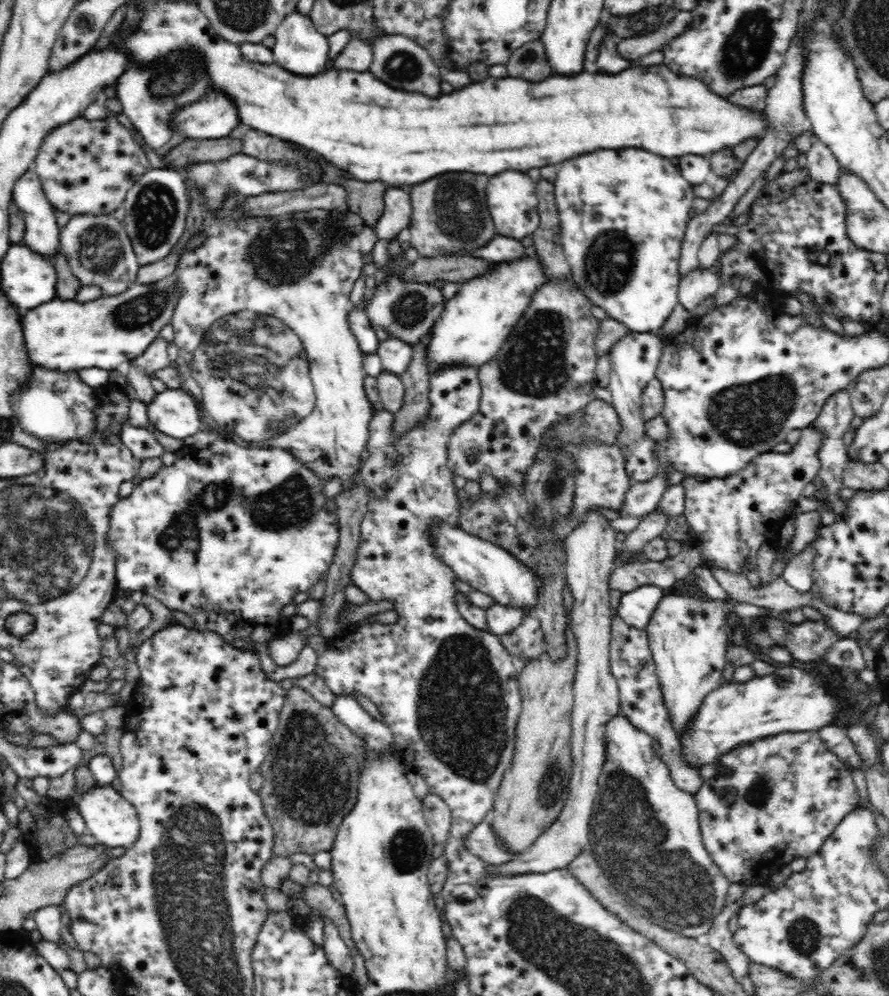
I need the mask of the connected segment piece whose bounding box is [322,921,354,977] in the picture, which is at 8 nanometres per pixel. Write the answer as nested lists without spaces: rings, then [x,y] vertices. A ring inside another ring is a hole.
[[[331,921],[323,928],[323,940],[322,947],[330,964],[340,971],[340,975],[350,977],[354,968],[354,957],[350,955],[350,950],[340,936],[339,929]]]

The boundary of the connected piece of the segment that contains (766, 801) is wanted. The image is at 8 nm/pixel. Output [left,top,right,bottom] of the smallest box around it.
[693,732,858,886]

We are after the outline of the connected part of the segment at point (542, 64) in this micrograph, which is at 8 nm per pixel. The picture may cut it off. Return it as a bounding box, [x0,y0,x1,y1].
[507,38,553,82]

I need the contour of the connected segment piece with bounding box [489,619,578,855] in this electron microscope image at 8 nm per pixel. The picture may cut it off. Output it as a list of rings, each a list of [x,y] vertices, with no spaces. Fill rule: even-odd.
[[[566,620],[565,631],[567,637],[566,656],[558,662],[554,662],[547,652],[542,652],[538,658],[532,658],[519,667],[518,686],[522,693],[522,711],[520,719],[516,722],[516,742],[514,744],[514,756],[510,766],[504,772],[502,782],[497,790],[494,806],[489,815],[489,825],[497,834],[499,843],[512,855],[524,853],[531,844],[556,818],[560,816],[564,802],[570,792],[570,778],[572,768],[571,757],[571,714],[574,704],[573,686],[577,669],[576,637]]]

